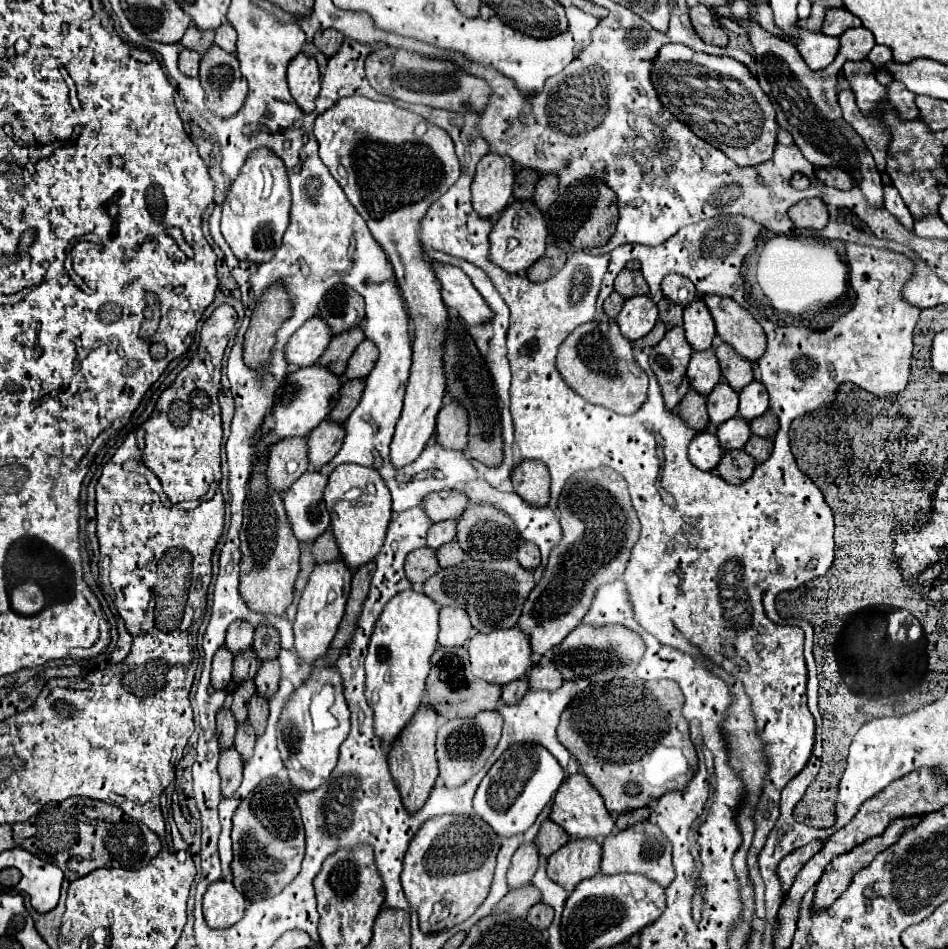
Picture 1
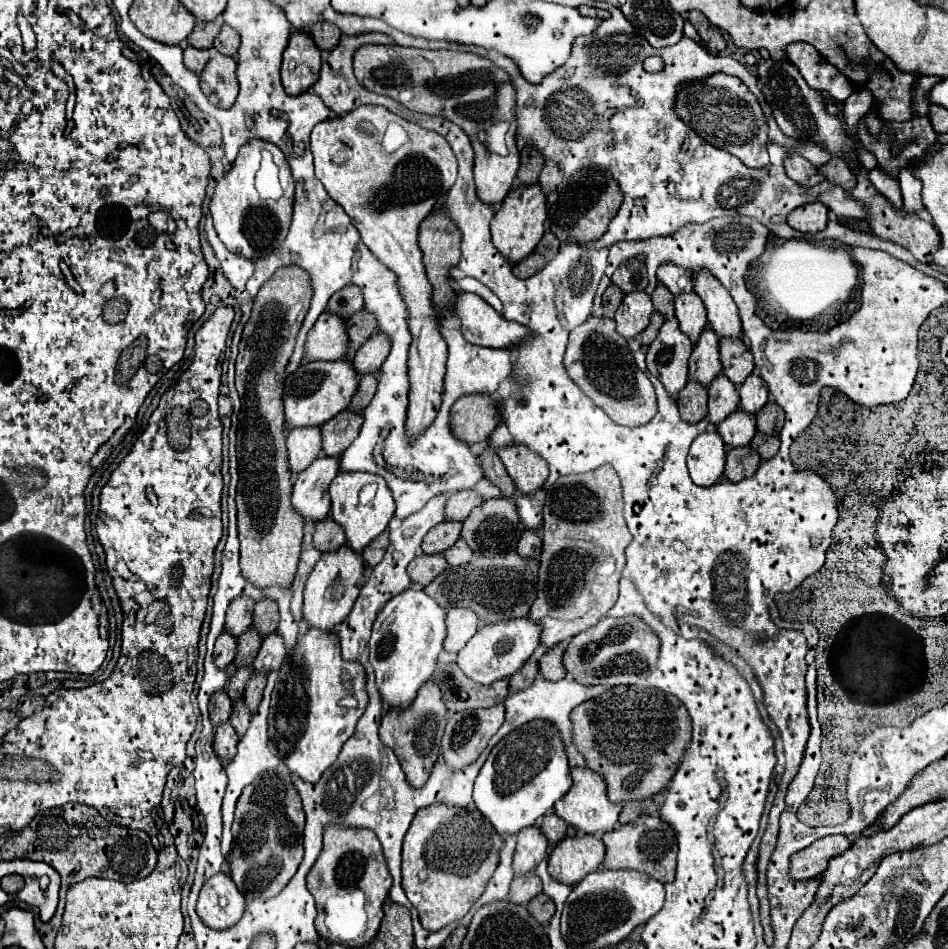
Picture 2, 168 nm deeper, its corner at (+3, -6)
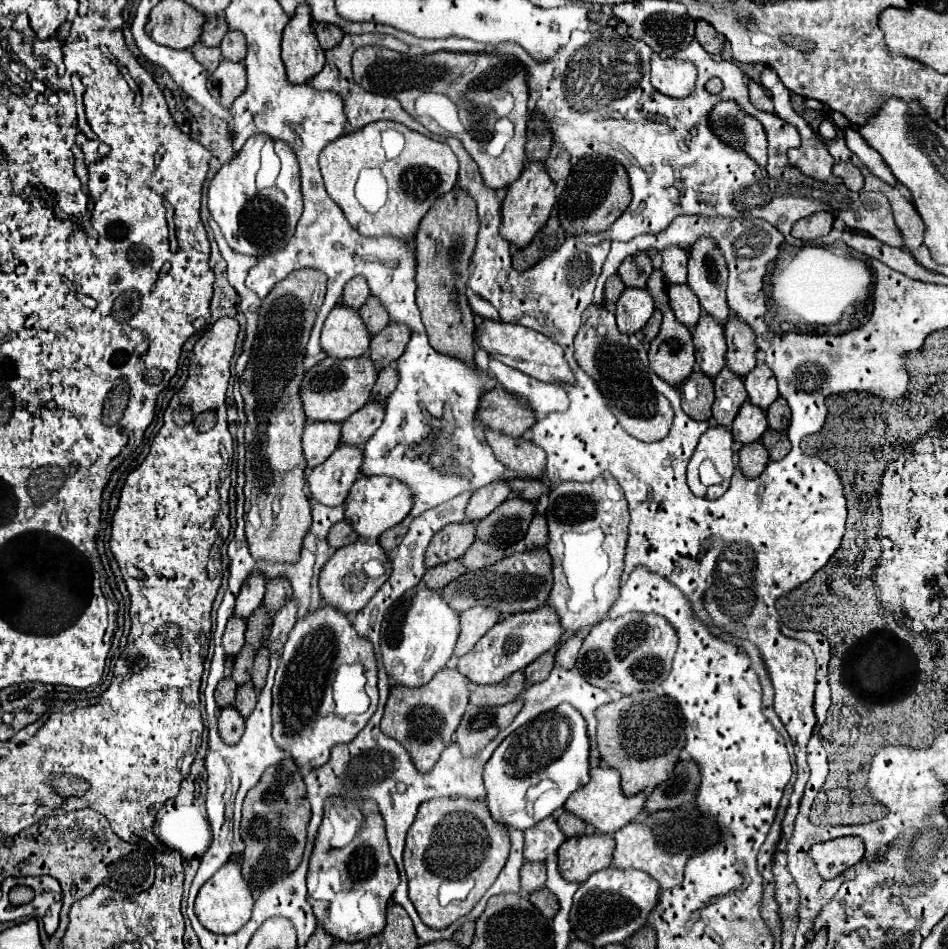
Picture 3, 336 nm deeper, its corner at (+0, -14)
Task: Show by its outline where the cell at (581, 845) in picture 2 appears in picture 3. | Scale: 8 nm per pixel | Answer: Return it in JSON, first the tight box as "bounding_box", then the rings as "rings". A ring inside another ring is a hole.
{"bounding_box":[558,833,614,883],"rings":[[[606,833],[566,839],[558,849],[558,867],[564,879],[584,883],[592,873],[612,863],[614,837]]]}

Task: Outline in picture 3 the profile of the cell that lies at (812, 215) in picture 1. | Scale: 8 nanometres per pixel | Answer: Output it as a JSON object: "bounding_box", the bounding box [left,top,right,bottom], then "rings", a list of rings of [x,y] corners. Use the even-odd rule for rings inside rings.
{"bounding_box":[792,211,834,241],"rings":[[[826,211],[824,213],[814,213],[810,217],[804,217],[804,219],[796,221],[796,225],[792,227],[792,237],[802,239],[802,241],[818,239],[818,237],[830,233],[832,221],[834,221],[832,213],[826,213]]]}

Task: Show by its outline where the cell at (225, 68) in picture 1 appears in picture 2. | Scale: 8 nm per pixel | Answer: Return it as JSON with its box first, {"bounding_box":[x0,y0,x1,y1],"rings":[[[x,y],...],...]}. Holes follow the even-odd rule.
{"bounding_box":[201,53,239,109],"rings":[[[215,53],[201,73],[201,91],[215,107],[231,109],[239,93],[235,59]]]}

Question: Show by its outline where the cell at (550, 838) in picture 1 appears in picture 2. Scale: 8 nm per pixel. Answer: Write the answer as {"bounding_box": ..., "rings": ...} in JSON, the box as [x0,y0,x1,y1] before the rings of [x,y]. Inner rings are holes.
{"bounding_box":[539,811,575,845],"rings":[[[549,811],[549,813],[543,817],[539,829],[541,829],[541,833],[545,835],[545,839],[547,839],[551,845],[559,843],[559,841],[565,839],[565,837],[575,835],[575,831],[573,831],[563,819],[557,819],[557,815],[555,815],[553,811]]]}

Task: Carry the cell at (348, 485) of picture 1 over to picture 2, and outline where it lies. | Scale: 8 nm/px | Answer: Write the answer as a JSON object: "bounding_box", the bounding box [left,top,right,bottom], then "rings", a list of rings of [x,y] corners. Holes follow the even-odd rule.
{"bounding_box":[329,471,395,553],"rings":[[[339,471],[339,475],[333,479],[329,487],[329,493],[331,493],[331,509],[333,509],[331,517],[337,525],[343,527],[347,537],[347,547],[351,547],[355,553],[361,553],[373,539],[377,539],[387,529],[395,513],[395,503],[385,479],[373,473]]]}

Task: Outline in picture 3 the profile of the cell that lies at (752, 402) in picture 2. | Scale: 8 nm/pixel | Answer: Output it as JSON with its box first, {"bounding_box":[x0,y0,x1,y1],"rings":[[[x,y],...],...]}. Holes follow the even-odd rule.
{"bounding_box":[744,363,778,409],"rings":[[[758,363],[746,377],[744,385],[750,397],[750,403],[762,409],[768,409],[776,399],[778,399],[778,389],[776,389],[776,377],[768,365]]]}

